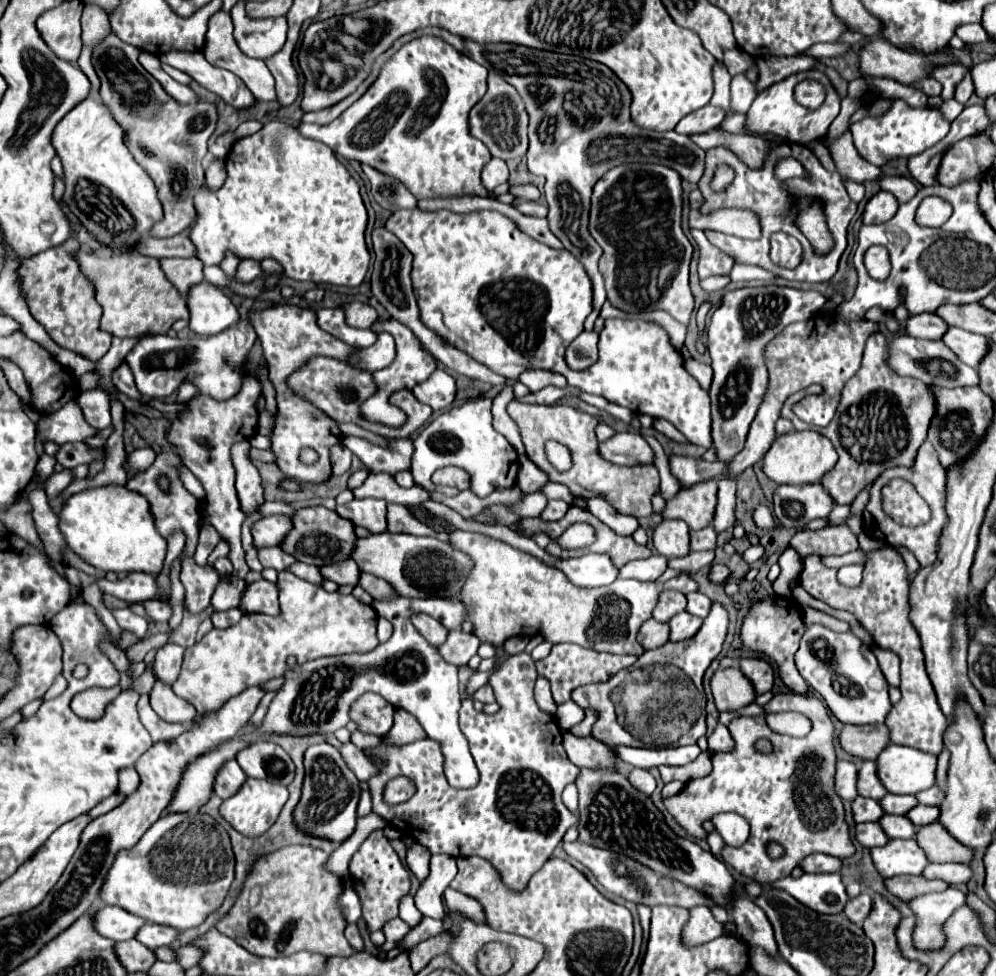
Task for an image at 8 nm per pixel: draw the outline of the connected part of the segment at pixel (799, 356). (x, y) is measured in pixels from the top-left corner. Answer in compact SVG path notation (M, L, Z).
M820 312L814 318L810 318L808 322L796 322L792 326L786 326L786 330L780 332L768 344L768 350L766 350L766 362L768 362L768 372L770 372L770 388L768 388L768 394L766 394L752 426L750 426L746 446L730 462L716 462L716 464L706 462L706 460L696 460L696 458L670 456L672 476L676 476L686 486L716 480L718 476L724 476L724 474L738 478L746 468L760 462L764 458L764 454L770 450L770 446L776 438L774 424L780 418L780 406L784 404L784 400L790 394L804 390L812 384L821 385L824 392L816 394L816 396L806 396L804 400L800 400L794 406L794 414L802 422L808 422L808 424L814 424L814 426L828 426L828 422L834 418L834 412L838 408L844 384L860 368L864 342L868 338L868 334L874 332L874 330L880 330L880 326L874 324L874 322L860 320L860 322L844 324L844 322L836 320L834 316L820 314Z

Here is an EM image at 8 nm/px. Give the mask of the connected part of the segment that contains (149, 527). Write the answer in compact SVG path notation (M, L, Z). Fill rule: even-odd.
M110 484L70 496L60 512L60 530L68 538L68 548L100 572L158 574L164 566L168 544L154 526L150 504L126 486Z

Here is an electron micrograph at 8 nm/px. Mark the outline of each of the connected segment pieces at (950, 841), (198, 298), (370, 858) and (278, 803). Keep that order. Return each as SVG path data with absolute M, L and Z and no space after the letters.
M940 822L920 826L916 840L928 854L930 862L962 862L968 864L974 858L974 850L960 844Z
M202 280L188 292L190 324L188 328L200 336L212 336L240 320L232 300L214 284Z
M372 830L370 836L360 844L358 852L350 860L350 874L362 900L362 918L372 932L380 930L388 920L398 916L398 904L402 896L410 892L410 876L382 830Z
M248 778L242 788L228 800L222 802L220 806L220 814L222 818L232 824L234 830L238 830L242 836L254 838L254 836L262 836L278 818L280 810L284 808L286 800L288 800L289 792L286 786L280 784L272 784L272 782L264 782L264 780L254 780Z

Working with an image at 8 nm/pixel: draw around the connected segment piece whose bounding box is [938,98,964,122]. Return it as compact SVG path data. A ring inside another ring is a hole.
M954 98L944 101L941 106L938 106L940 114L942 114L948 122L952 122L952 120L954 120L963 109L964 105L954 100Z

